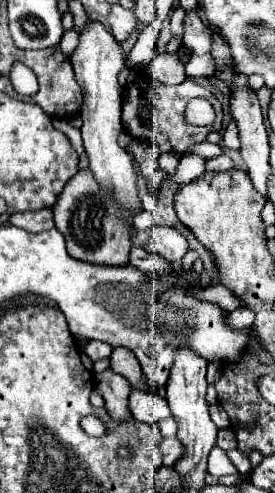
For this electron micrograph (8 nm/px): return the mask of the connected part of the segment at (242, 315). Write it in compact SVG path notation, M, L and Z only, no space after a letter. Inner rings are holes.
M240 308L232 311L226 316L226 323L236 329L252 325L255 319L255 313L248 308Z

